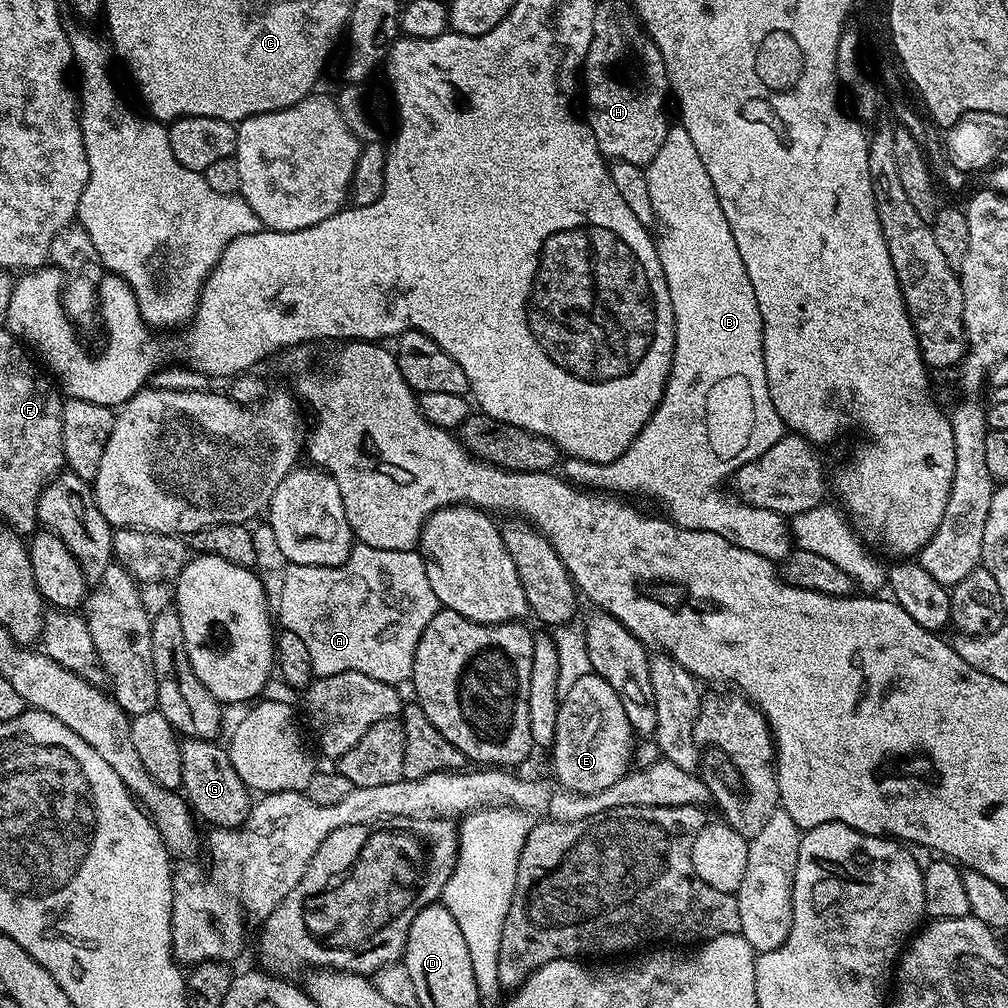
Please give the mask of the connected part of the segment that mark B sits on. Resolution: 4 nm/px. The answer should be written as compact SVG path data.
M683 126L669 127L666 140L662 142L662 148L654 154L654 158L646 166L644 173L646 186L650 186L650 206L654 206L656 224L660 228L661 236L658 236L660 249L660 261L666 278L666 286L670 290L670 302L674 310L674 350L672 351L672 369L668 375L668 381L664 387L664 393L660 399L660 405L654 410L654 414L642 426L642 430L630 442L630 446L614 462L599 464L598 462L586 462L582 458L567 457L562 464L562 475L569 484L585 490L611 490L616 494L624 492L641 492L644 496L653 496L660 500L665 508L667 519L679 528L686 530L706 530L710 534L722 534L726 542L734 542L742 550L750 550L750 554L758 554L762 558L773 562L783 562L788 553L794 547L794 541L790 531L790 524L785 517L770 510L755 508L737 500L735 495L727 494L719 488L719 484L729 479L732 473L737 472L746 462L766 454L778 438L786 435L786 429L778 410L774 410L774 402L770 398L768 379L766 378L766 366L764 365L764 323L762 314L758 310L758 298L754 298L754 286L750 286L750 274L746 274L746 266L742 262L742 254L738 254L738 246L734 242L734 234L730 230L730 222L726 222L726 214L722 214L722 206L718 194L714 194L714 182L710 182L710 174L706 174L706 166L702 166L702 158L698 158L698 150L694 150L694 142L690 142L690 134L686 134Z

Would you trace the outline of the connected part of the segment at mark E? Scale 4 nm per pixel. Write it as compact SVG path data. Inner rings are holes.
M595 674L587 675L578 677L569 688L567 685L563 693L550 755L552 755L552 768L560 779L561 789L594 794L598 790L606 790L606 786L618 782L618 778L622 778L630 770L630 761L634 756L634 733L630 722L626 719L626 710L622 710L622 698L614 690L614 686L610 686L606 678Z

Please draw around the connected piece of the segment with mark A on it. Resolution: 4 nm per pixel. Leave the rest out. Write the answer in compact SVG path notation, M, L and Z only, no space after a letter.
M356 542L348 552L346 562L338 566L289 564L283 579L278 620L284 623L283 631L298 634L298 638L306 642L313 677L357 672L378 678L378 682L403 686L412 678L418 638L422 638L422 630L426 630L430 618L434 618L441 607L430 586L430 578L426 578L426 566L419 551L410 548L378 550Z

